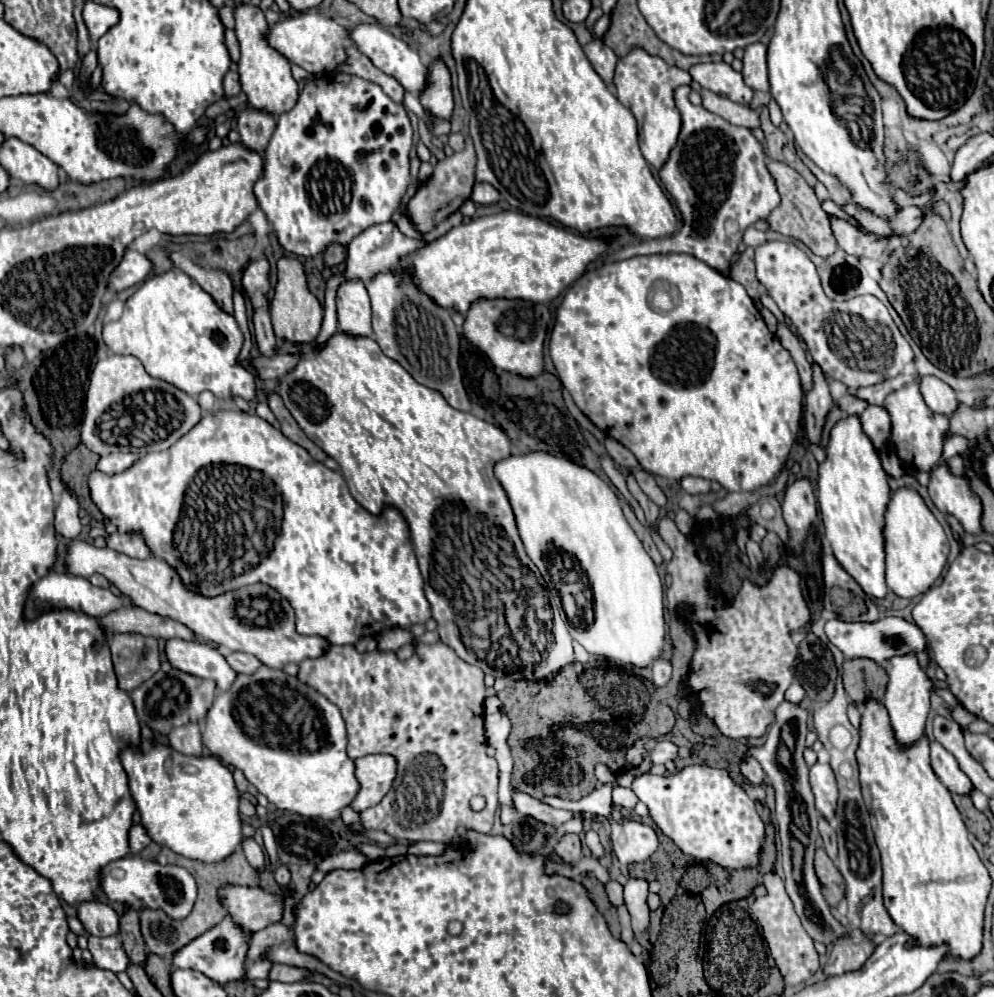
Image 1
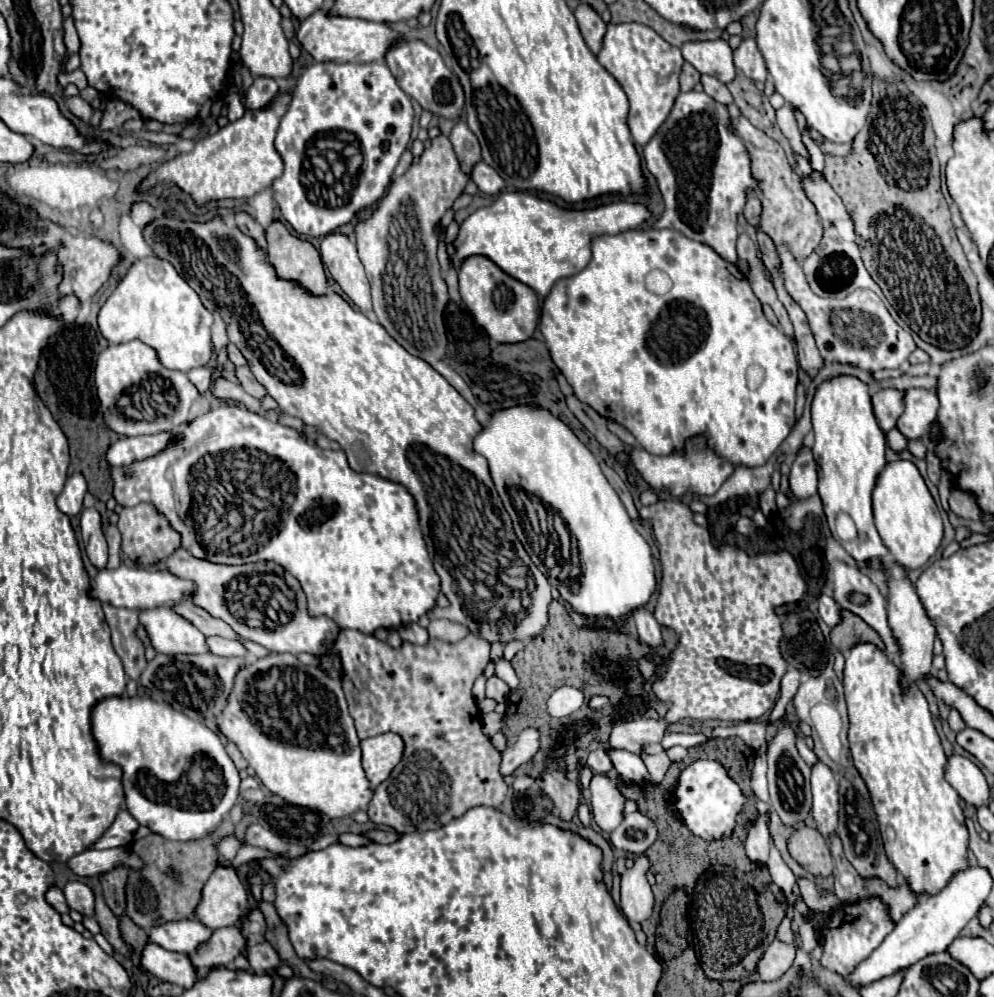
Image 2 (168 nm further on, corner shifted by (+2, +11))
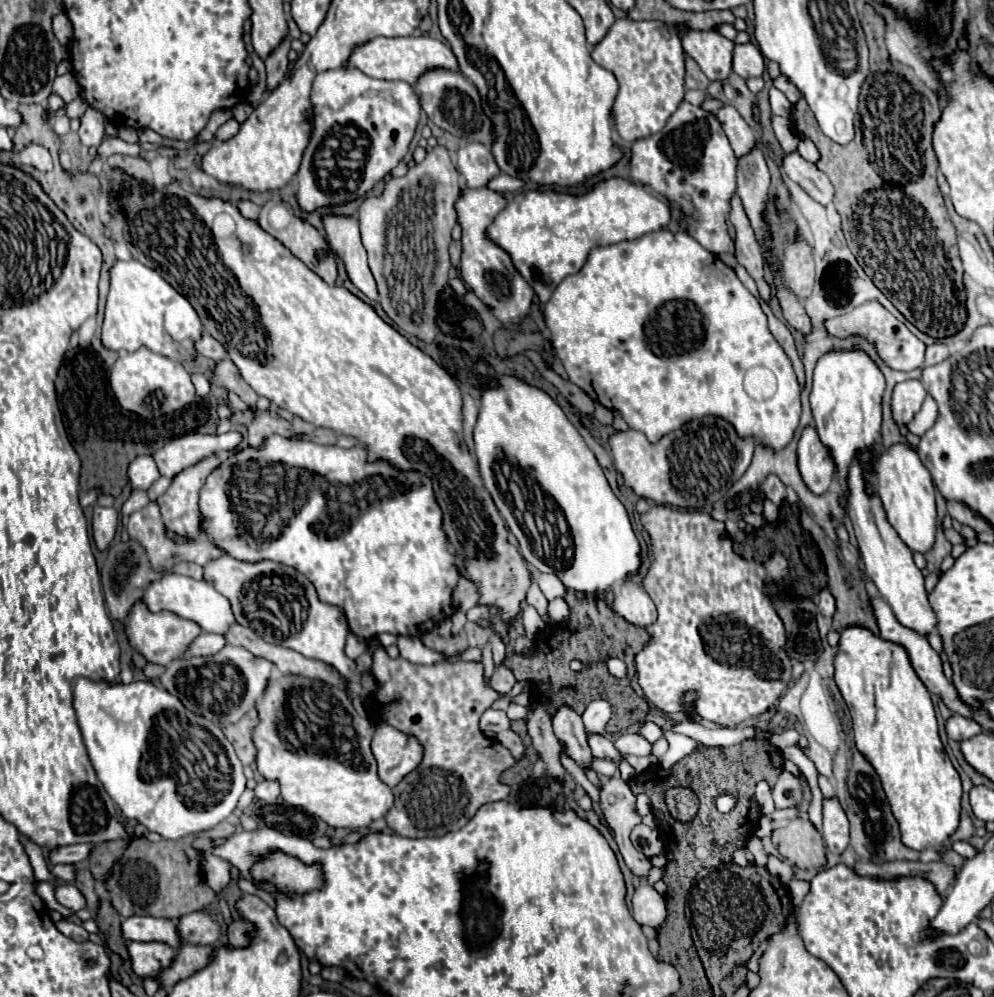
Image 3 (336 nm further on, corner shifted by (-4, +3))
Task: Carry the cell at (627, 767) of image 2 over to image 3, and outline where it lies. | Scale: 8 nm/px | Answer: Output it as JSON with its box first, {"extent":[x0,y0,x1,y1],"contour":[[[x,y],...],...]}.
{"extent":[587,734,621,760],"contour":[[[587,734],[587,742],[589,742],[589,748],[591,748],[593,756],[611,758],[611,760],[619,760],[619,758],[621,758],[621,754],[619,754],[619,750],[613,746],[613,742],[607,740],[607,738],[601,736],[601,734]]]}

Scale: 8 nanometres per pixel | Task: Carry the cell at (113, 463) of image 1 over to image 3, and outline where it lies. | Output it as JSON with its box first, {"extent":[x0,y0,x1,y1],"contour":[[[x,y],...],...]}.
{"extent":[153,430,243,478],"contour":[[[229,430],[225,434],[185,434],[171,440],[153,454],[161,476],[173,478],[183,468],[193,466],[215,452],[233,452],[243,442],[243,434]]]}

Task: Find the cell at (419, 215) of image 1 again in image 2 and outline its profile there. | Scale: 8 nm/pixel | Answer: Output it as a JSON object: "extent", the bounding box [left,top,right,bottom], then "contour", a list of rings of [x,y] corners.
{"extent":[355,136,477,406],"contour":[[[437,136],[429,142],[419,162],[391,182],[387,196],[377,204],[369,220],[355,226],[355,234],[379,324],[409,354],[429,362],[471,406],[477,406],[477,398],[447,360],[443,312],[449,304],[449,294],[439,276],[437,236],[433,234],[441,216],[461,196],[467,180],[469,174],[463,172],[449,138]]]}

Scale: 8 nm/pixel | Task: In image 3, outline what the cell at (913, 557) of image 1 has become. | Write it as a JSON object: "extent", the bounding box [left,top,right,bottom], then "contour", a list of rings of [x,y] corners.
{"extent":[875,444,937,552],"contour":[[[893,444],[883,450],[875,462],[877,494],[883,500],[889,524],[897,530],[901,540],[913,552],[927,552],[935,542],[937,510],[935,510],[935,488],[929,470],[919,460],[917,452],[909,444]]]}

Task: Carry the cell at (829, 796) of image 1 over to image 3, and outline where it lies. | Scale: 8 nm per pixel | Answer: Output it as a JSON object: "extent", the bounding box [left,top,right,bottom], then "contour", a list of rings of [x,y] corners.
{"extent":[823,798,849,854],"contour":[[[837,798],[823,802],[823,836],[827,850],[841,854],[849,844],[849,820]]]}

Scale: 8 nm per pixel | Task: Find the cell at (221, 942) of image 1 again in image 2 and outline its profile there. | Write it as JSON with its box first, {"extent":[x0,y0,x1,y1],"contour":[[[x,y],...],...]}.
{"extent":[149,918,213,956],"contour":[[[187,918],[187,920],[167,922],[163,926],[153,928],[149,940],[153,944],[159,944],[165,950],[193,956],[193,952],[197,952],[197,948],[201,948],[201,944],[205,944],[205,940],[209,940],[211,934],[213,930],[205,928],[201,920]]]}

